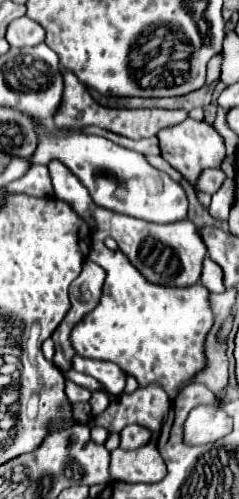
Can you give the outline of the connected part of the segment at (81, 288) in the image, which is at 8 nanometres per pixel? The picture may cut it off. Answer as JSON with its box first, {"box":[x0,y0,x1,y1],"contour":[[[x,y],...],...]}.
{"box":[60,261,106,327],"contour":[[[92,261],[84,263],[84,271],[78,275],[78,279],[72,281],[72,287],[70,287],[72,309],[68,311],[68,315],[64,317],[64,321],[60,325],[76,327],[76,323],[80,323],[82,317],[98,305],[104,279],[106,279],[106,273],[100,265],[96,265]]]}

